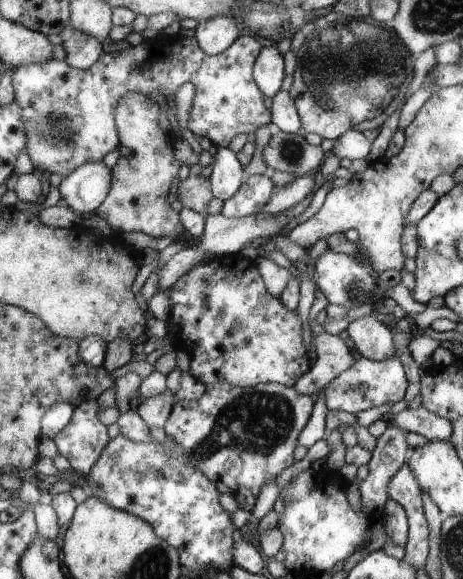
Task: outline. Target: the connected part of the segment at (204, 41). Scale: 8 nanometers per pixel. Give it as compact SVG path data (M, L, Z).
M218 16L197 23L194 38L197 44L212 55L220 54L240 37L241 25L230 16Z

